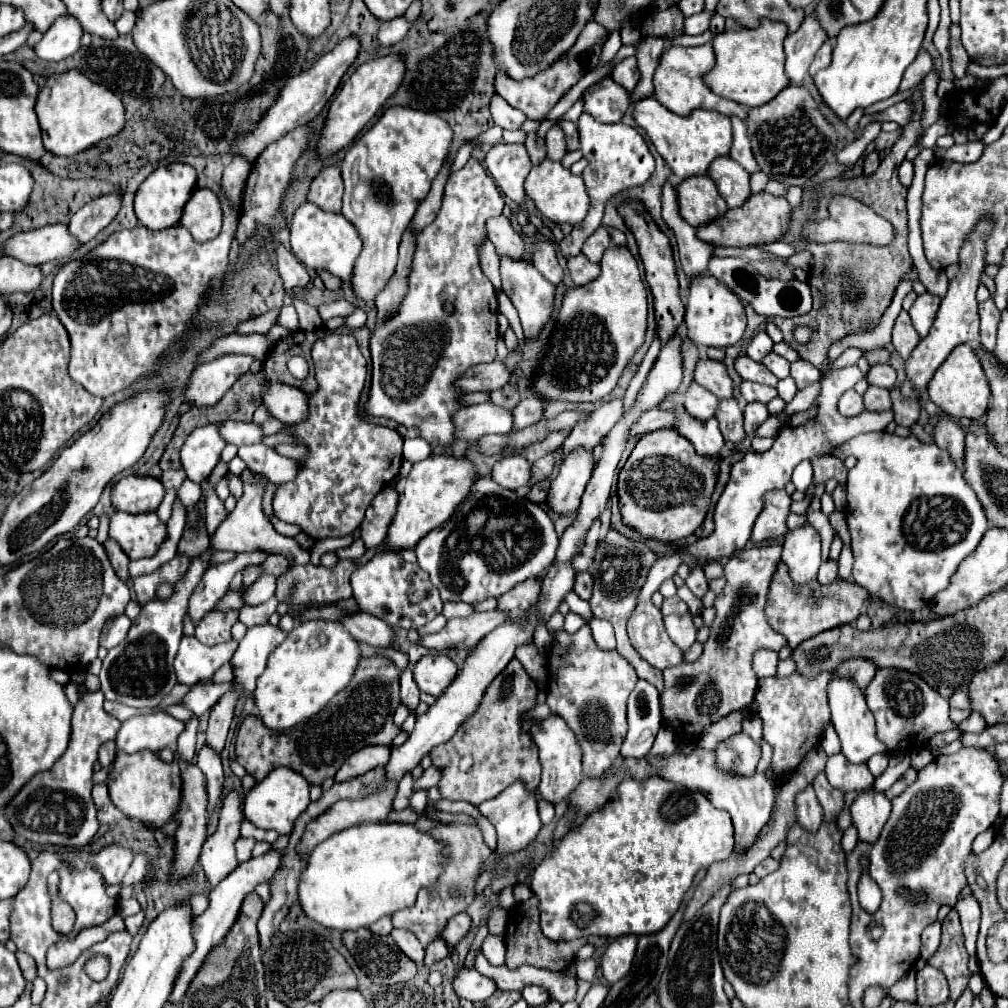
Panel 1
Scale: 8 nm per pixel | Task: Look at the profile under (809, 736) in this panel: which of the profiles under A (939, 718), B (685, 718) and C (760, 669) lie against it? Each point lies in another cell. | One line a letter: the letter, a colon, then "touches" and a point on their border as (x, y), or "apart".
A: touches (871, 679)
B: touches (754, 693)
C: touches (766, 676)

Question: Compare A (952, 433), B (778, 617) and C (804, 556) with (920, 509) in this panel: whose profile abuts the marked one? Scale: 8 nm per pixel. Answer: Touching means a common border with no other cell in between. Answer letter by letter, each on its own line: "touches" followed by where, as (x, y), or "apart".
A: touches (949, 456)
B: touches (863, 587)
C: apart

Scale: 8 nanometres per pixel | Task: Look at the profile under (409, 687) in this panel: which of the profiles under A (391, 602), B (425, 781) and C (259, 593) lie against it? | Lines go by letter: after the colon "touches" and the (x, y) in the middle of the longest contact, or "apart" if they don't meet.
A: apart
B: apart
C: apart

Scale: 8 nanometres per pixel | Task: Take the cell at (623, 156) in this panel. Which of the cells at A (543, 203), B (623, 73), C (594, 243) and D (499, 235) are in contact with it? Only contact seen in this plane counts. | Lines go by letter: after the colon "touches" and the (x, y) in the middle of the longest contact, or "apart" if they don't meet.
A: touches (590, 200)
B: apart
C: touches (589, 237)
D: apart

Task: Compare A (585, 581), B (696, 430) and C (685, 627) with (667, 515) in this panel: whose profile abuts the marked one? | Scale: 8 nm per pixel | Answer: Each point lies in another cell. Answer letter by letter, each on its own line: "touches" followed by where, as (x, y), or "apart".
A: apart
B: touches (693, 445)
C: apart

